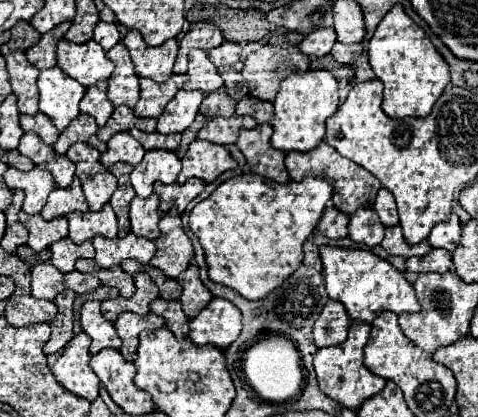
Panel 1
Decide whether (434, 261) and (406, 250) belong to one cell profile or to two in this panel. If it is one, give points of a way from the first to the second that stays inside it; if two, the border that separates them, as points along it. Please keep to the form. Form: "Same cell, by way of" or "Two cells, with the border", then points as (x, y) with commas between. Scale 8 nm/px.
Two cells, with the border (406, 260), (410, 259), (411, 257), (422, 257), (423, 255), (427, 255), (427, 253), (431, 252), (432, 248)

